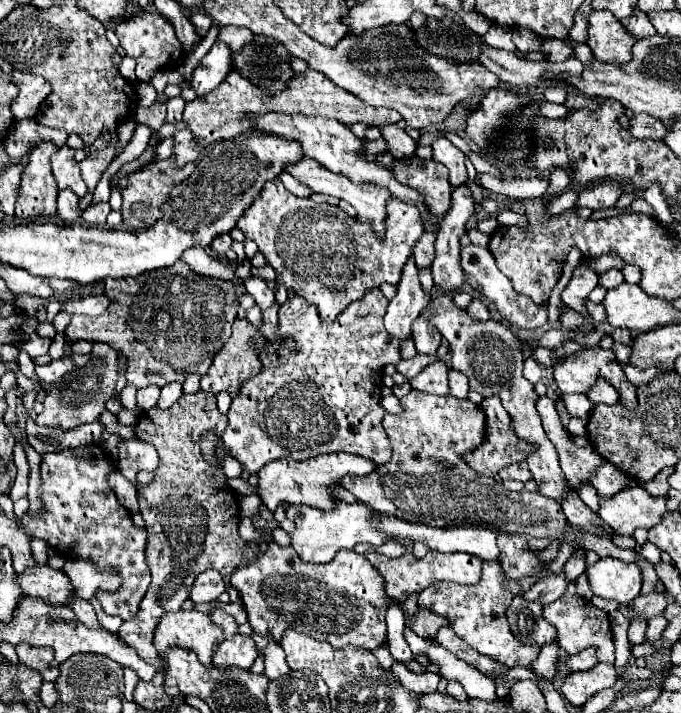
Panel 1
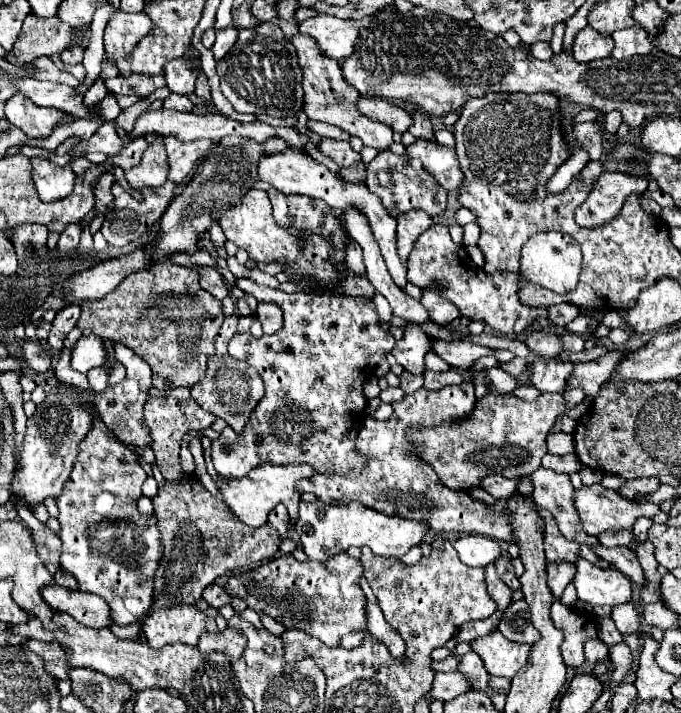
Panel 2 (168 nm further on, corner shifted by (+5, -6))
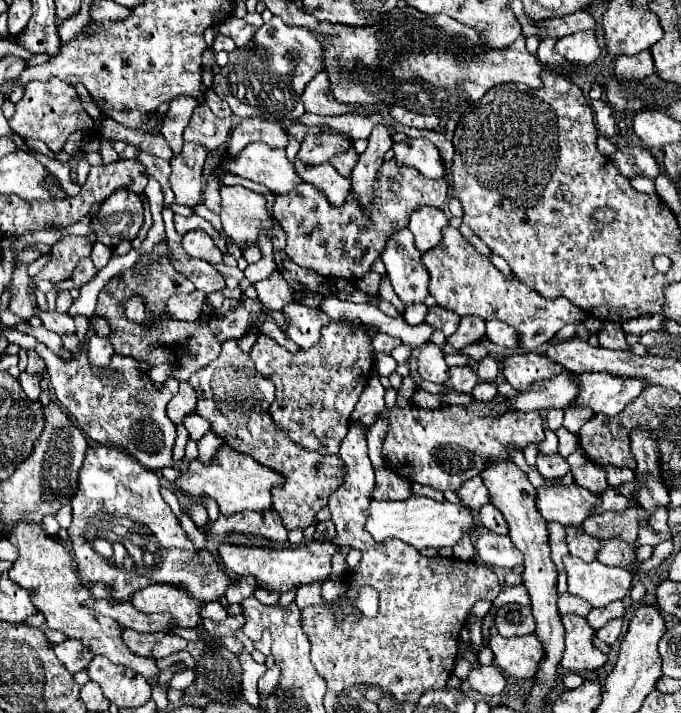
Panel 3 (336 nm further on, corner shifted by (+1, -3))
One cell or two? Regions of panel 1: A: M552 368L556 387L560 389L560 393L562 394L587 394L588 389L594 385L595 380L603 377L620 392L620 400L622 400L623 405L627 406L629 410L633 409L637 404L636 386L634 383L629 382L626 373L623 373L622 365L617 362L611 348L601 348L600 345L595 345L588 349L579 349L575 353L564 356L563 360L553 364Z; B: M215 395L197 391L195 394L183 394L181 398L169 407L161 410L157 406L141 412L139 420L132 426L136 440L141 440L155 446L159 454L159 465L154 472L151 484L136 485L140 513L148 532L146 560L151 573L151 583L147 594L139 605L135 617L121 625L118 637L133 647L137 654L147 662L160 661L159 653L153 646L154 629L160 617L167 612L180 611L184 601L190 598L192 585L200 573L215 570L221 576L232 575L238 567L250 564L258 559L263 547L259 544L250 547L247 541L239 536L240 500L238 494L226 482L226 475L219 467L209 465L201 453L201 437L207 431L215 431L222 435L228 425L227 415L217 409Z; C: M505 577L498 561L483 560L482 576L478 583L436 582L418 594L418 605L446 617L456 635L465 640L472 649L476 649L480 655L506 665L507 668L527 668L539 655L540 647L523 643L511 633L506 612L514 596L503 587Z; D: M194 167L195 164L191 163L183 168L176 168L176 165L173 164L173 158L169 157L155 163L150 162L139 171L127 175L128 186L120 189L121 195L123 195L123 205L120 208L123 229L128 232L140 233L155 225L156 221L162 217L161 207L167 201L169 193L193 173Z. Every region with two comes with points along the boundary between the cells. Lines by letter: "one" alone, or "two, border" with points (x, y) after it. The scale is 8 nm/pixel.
A: one
B: one
C: one
D: one

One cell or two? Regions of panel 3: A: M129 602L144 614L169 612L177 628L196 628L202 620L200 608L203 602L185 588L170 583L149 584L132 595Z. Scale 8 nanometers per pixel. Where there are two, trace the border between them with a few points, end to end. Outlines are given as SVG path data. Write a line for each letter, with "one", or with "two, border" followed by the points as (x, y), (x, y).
A: one

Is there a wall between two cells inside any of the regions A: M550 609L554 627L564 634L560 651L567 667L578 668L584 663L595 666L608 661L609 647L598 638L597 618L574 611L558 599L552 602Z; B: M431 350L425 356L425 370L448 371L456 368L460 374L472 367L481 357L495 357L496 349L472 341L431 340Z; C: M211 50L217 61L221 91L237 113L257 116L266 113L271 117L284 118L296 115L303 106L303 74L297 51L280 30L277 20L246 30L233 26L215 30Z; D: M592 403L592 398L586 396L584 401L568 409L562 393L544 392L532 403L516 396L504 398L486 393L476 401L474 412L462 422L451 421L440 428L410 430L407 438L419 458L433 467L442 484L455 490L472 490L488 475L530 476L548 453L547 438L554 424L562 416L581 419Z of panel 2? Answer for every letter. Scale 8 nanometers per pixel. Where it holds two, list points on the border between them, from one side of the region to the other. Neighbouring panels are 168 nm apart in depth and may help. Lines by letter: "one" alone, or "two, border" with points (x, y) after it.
A: two, border (597, 638), (589, 638), (584, 643), (582, 650), (585, 662)
B: two, border (432, 348), (441, 357), (451, 367)
C: two, border (239, 30), (227, 53), (217, 62)
D: one

